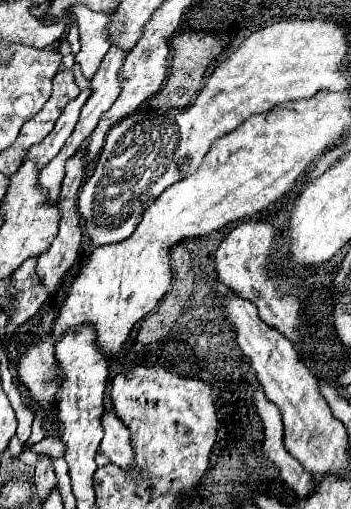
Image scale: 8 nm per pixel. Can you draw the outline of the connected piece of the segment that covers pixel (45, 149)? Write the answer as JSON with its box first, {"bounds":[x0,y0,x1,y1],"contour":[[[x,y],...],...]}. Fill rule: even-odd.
{"bounds":[24,88,92,170],"contour":[[[90,88],[84,90],[84,92],[80,92],[80,96],[78,96],[76,100],[72,100],[72,102],[64,108],[64,112],[62,112],[62,116],[58,118],[58,122],[56,122],[54,130],[50,132],[50,136],[46,136],[40,144],[34,144],[34,146],[28,150],[28,158],[24,158],[24,160],[32,160],[32,162],[38,166],[38,170],[42,170],[42,168],[62,150],[64,142],[68,140],[70,132],[74,130],[74,126],[76,126],[76,122],[78,122],[80,110],[82,110],[84,102],[88,100],[90,92],[92,92]]]}

